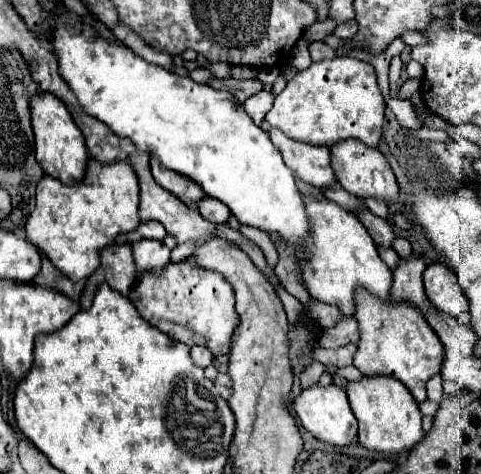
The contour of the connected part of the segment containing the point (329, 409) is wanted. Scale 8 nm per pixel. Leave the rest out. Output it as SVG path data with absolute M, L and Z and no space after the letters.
M334 383L330 387L320 387L320 385L314 385L310 389L304 389L296 399L294 399L294 411L298 415L298 421L300 425L312 433L318 441L324 441L324 443L330 443L334 447L348 447L348 445L354 445L358 443L358 425L356 425L356 417L350 409L350 403L348 403L348 397L346 393L336 387Z

